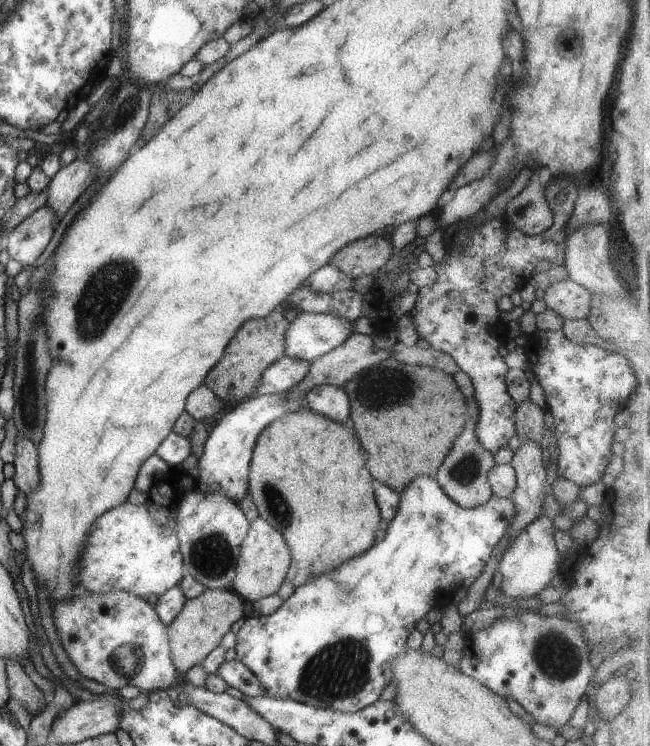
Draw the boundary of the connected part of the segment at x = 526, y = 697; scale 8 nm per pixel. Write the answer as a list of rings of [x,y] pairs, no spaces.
[[[532,610],[516,612],[518,614],[514,614],[512,618],[498,618],[478,633],[468,632],[469,641],[462,649],[462,660],[458,669],[505,700],[516,700],[522,706],[524,715],[534,722],[548,726],[564,726],[580,704],[580,698],[588,690],[589,681],[596,671],[589,661],[591,658],[584,630],[580,628],[580,624],[558,615],[548,617]]]

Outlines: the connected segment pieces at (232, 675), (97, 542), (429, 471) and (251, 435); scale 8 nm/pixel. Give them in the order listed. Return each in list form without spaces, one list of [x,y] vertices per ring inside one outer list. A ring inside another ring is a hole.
[[[236,659],[224,660],[218,668],[218,675],[226,681],[228,686],[237,688],[246,697],[266,696],[266,690],[262,690],[260,682],[256,680],[256,675]]]
[[[150,498],[143,504],[131,504],[126,501],[98,518],[92,526],[86,546],[82,552],[80,572],[76,576],[76,586],[96,594],[108,594],[112,590],[132,592],[144,600],[152,594],[160,596],[166,590],[180,584],[183,577],[184,561],[180,552],[176,534],[176,520],[170,513],[170,507],[156,505]]]
[[[388,358],[380,364],[361,370],[343,386],[343,389],[351,402],[350,416],[356,424],[356,436],[360,436],[360,444],[364,444],[364,452],[368,452],[368,472],[372,472],[376,480],[392,486],[398,492],[406,488],[412,476],[420,474],[420,476],[435,478],[436,471],[448,456],[448,452],[452,450],[456,438],[462,434],[468,422],[467,399],[460,392],[453,375],[435,368],[404,364],[394,358]]]
[[[288,391],[280,394],[254,395],[240,402],[229,413],[220,418],[220,422],[214,426],[204,443],[201,456],[198,458],[199,476],[197,482],[206,484],[214,492],[226,494],[230,500],[240,503],[243,498],[250,495],[249,466],[251,463],[256,440],[260,432],[272,424],[274,420],[298,412],[306,407],[303,398],[294,398]]]

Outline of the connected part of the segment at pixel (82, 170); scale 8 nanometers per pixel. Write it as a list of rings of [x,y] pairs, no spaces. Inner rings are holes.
[[[88,154],[85,158],[74,159],[70,164],[66,164],[58,171],[58,174],[54,178],[50,179],[50,184],[48,185],[48,198],[46,198],[45,206],[48,206],[56,220],[60,222],[66,212],[70,210],[70,207],[78,200],[82,193],[94,182],[92,176],[96,174],[96,168],[94,164],[88,160]]]

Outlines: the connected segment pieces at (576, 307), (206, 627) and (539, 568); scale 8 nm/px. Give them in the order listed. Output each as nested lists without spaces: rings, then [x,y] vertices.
[[[572,279],[556,282],[547,288],[543,301],[548,309],[564,319],[586,319],[593,294]]]
[[[206,589],[202,596],[188,599],[182,612],[168,625],[171,659],[178,674],[184,674],[194,665],[202,664],[204,658],[218,647],[222,638],[230,632],[234,622],[244,617],[244,601],[236,591]]]
[[[544,514],[531,522],[520,534],[516,534],[514,542],[504,551],[498,562],[498,572],[502,576],[500,592],[508,598],[524,598],[540,594],[558,574],[562,555],[555,541],[556,529],[553,518]]]

